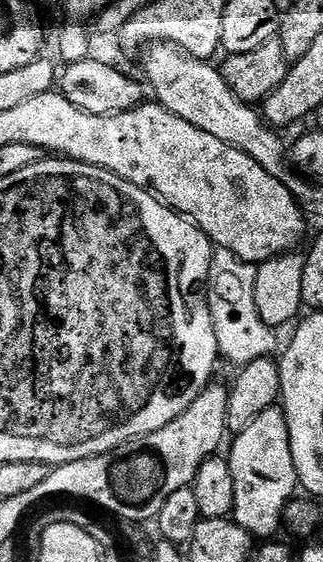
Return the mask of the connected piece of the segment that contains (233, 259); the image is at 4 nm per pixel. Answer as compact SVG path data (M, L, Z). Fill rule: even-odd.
M225 248L213 251L208 275L208 305L218 338L221 357L235 366L243 366L263 356L271 357L276 348L277 333L262 318L254 306L254 278L257 265L248 264Z

